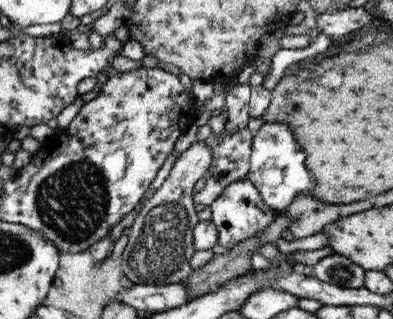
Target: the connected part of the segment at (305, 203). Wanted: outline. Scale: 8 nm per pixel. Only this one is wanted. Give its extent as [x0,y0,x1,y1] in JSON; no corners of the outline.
[287,194,373,238]

